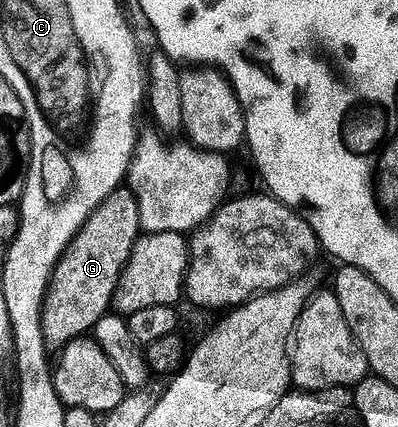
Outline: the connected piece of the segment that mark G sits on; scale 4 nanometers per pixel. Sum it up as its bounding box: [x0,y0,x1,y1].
[40,186,141,342]

